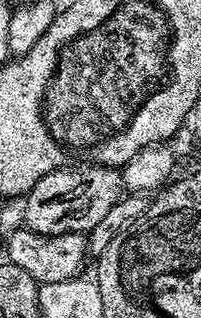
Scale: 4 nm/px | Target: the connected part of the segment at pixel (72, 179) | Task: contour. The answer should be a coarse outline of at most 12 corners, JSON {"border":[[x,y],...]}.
{"border":[[69,164],[26,196],[24,226],[90,232],[122,196],[115,166]]}

